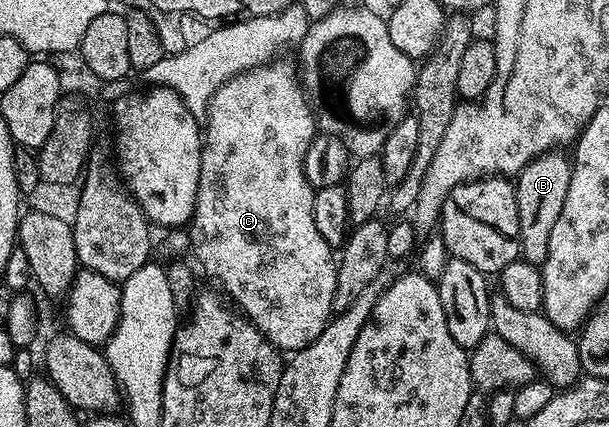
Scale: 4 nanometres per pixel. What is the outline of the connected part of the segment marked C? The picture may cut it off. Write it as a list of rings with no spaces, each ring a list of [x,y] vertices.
[[[275,59],[269,64],[258,65],[254,69],[247,69],[245,73],[236,74],[234,78],[228,79],[220,86],[210,98],[210,105],[204,116],[204,144],[202,147],[202,158],[200,159],[200,183],[198,194],[194,204],[194,216],[189,226],[190,249],[194,257],[223,285],[225,296],[250,321],[271,343],[280,351],[293,351],[308,347],[316,335],[324,331],[324,327],[330,321],[334,308],[334,292],[336,291],[336,275],[338,274],[338,263],[335,250],[324,243],[320,231],[316,231],[316,219],[312,215],[312,203],[314,202],[314,191],[304,175],[304,163],[306,152],[316,136],[316,114],[307,98],[305,89],[296,72],[295,62]]]

